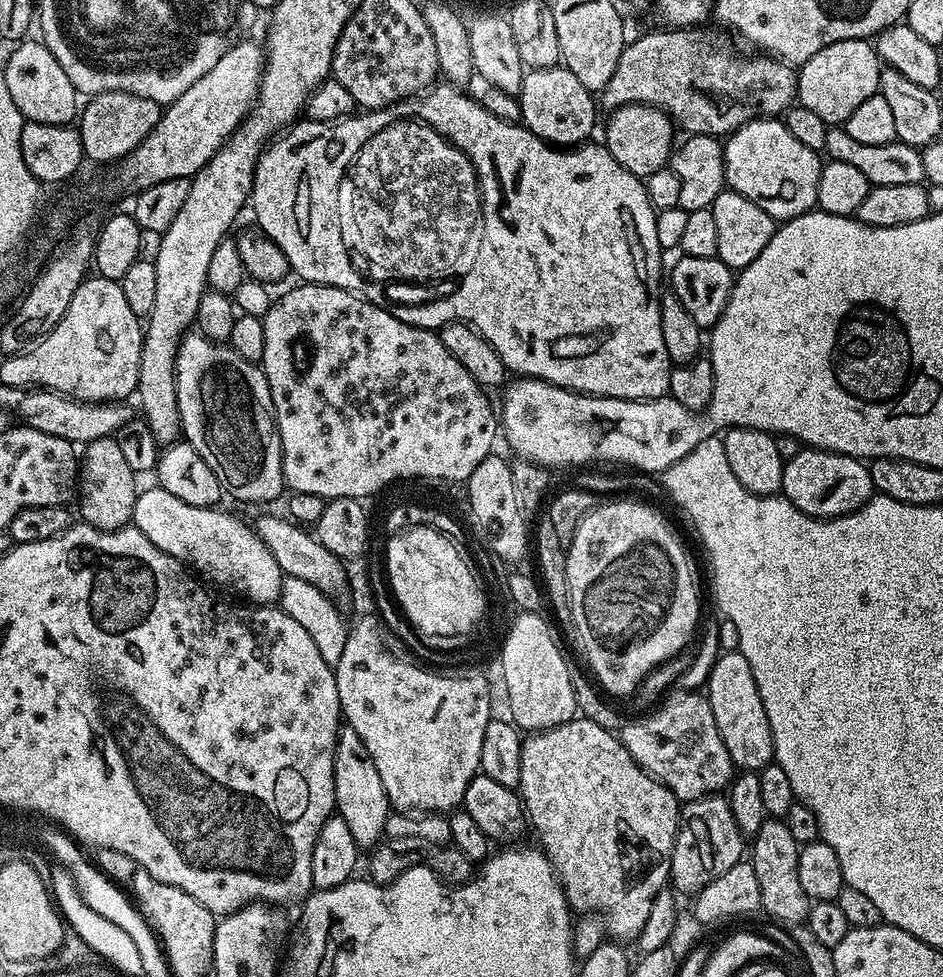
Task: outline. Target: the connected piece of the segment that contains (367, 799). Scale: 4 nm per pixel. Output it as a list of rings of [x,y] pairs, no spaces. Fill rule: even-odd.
[[[347,726],[341,727],[340,737],[336,740],[334,794],[335,811],[342,818],[342,822],[350,826],[350,834],[354,834],[357,849],[375,849],[384,835],[390,805],[386,798],[386,790],[382,790],[382,778],[378,778],[378,770],[374,770],[370,750],[366,750],[366,742],[362,742],[362,738],[358,738],[358,734],[354,734],[354,730]]]

